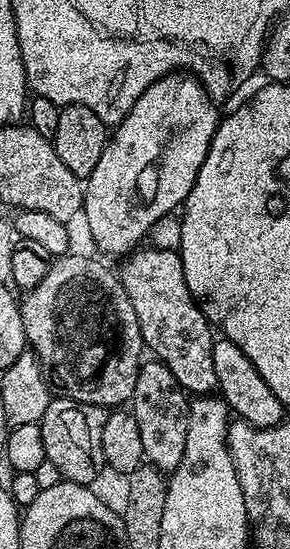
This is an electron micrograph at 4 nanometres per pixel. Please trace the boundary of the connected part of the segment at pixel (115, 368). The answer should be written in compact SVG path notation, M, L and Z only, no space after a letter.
M76 252L57 257L51 263L46 276L21 297L19 305L21 308L21 320L25 324L27 345L38 360L41 361L43 369L48 371L49 383L57 391L60 389L61 392L59 393L67 396L67 399L82 401L85 404L100 405L105 408L116 408L125 405L122 404L125 400L126 403L133 401L134 391L136 390L136 374L144 359L144 345L140 334L140 322L136 322L136 310L132 310L132 302L128 298L127 291L124 290L121 277L115 271L113 273L106 265L102 264L104 262L101 259L98 260L88 256L78 256Z

